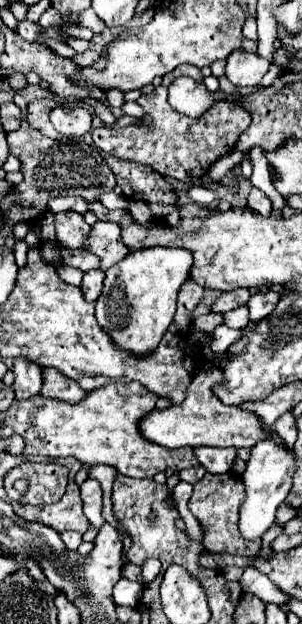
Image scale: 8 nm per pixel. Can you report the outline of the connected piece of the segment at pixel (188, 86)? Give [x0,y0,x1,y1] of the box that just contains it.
[169,78,233,116]

